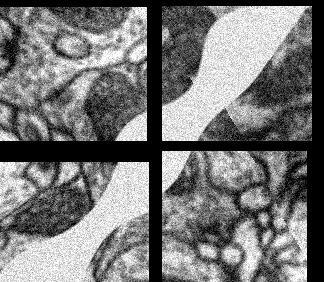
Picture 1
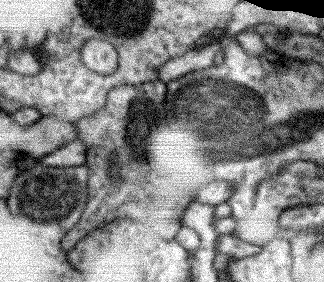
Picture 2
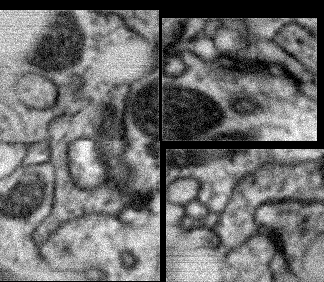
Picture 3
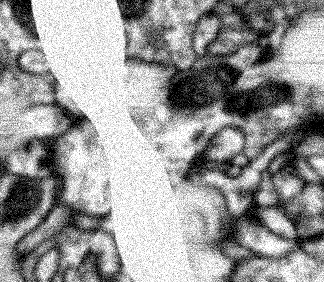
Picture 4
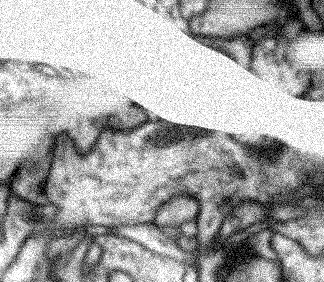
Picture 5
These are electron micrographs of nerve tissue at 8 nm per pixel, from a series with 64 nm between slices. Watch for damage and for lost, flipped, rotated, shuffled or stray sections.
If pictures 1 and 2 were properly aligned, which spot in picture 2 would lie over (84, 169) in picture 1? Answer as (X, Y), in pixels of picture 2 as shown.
(92, 163)

